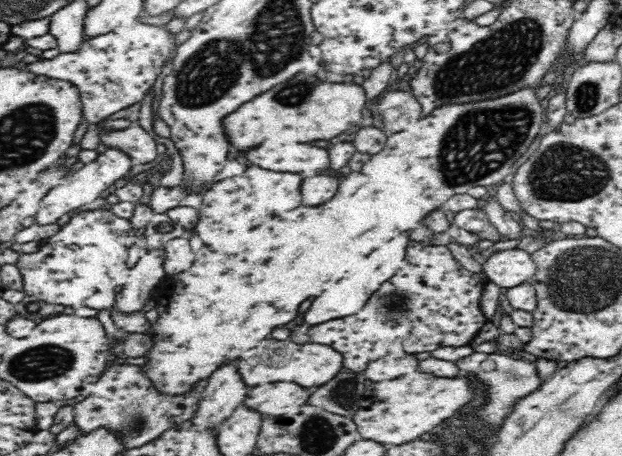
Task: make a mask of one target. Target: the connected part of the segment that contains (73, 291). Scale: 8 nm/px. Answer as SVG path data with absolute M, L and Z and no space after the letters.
M108 206L77 211L59 232L41 242L38 251L20 255L16 265L23 277L22 290L49 304L83 304L105 278L113 278L127 268L127 252L139 235L130 219L115 216Z

